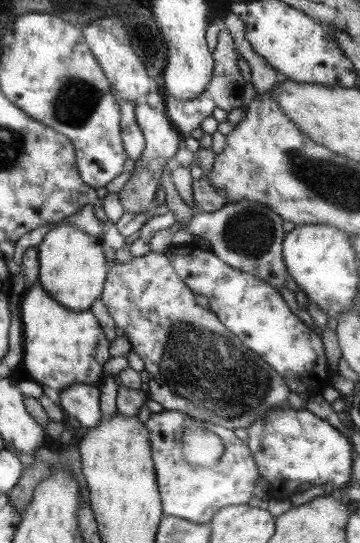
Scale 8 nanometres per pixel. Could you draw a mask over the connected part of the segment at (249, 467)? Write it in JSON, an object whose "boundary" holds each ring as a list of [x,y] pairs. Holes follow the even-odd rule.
{"boundary":[[[162,410],[158,414],[150,413],[148,419],[143,423],[148,431],[151,444],[151,459],[163,516],[182,518],[196,524],[208,523],[219,508],[247,504],[248,500],[252,498],[252,490],[254,490],[259,474],[247,443],[240,441],[232,429],[196,420],[175,410]],[[188,427],[209,430],[220,438],[223,451],[214,466],[190,464],[184,458],[182,435]]]}

